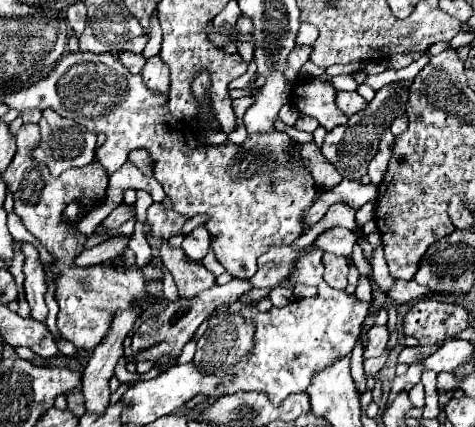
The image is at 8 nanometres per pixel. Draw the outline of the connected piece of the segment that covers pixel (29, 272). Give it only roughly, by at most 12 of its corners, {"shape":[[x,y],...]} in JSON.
{"shape":[[22,241],[24,289],[32,319],[46,321],[46,277],[40,253]]}

